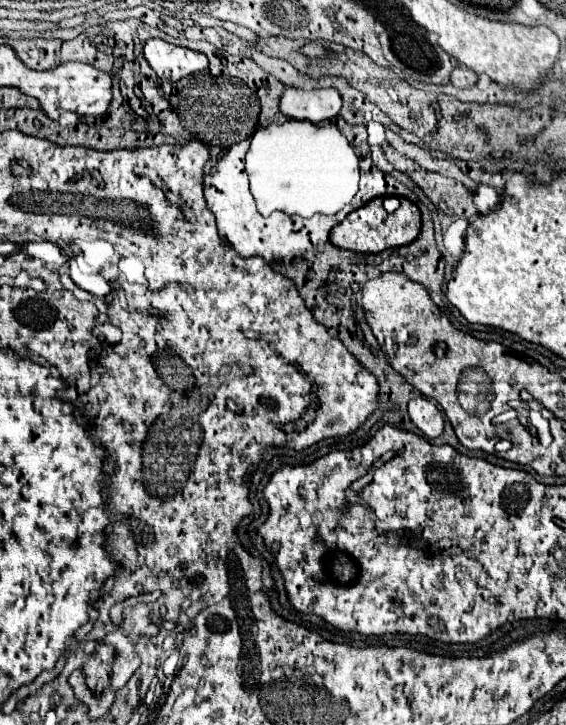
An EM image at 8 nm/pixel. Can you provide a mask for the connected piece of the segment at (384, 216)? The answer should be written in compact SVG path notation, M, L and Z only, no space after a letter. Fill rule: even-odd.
M382 197L368 201L364 207L352 211L340 225L330 231L330 243L340 249L360 251L360 253L380 253L384 249L400 247L412 243L420 233L420 209L412 205L406 197L400 199L400 207L394 213L386 213L382 207Z

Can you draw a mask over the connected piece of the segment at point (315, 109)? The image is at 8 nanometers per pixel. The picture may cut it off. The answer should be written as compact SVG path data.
M284 87L280 97L280 111L292 119L306 119L312 123L320 123L332 119L340 113L342 99L340 93L332 87L326 89L300 89L300 87Z

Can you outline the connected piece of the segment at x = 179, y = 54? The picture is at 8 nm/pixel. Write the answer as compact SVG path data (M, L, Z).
M148 39L144 45L144 57L158 77L170 81L178 81L208 67L208 57L204 53L176 47L164 39Z

